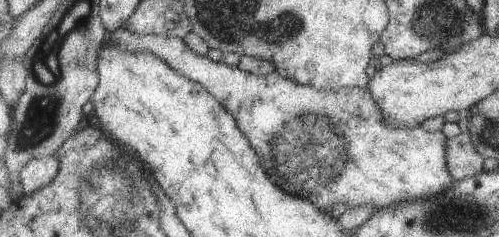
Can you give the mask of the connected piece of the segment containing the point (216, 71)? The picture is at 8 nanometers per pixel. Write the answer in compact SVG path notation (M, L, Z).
M125 25L110 33L108 38L110 43L121 50L135 54L145 51L156 54L168 62L173 70L203 84L236 118L271 178L285 190L312 200L322 210L331 209L336 204L347 204L348 207L375 205L382 209L398 202L431 198L454 185L455 180L447 160L449 139L442 130L430 132L420 126L389 126L368 87L325 90L284 77L277 70L266 75L253 74L244 71L239 64L228 66L221 61L214 62L207 56L201 56L182 38L135 34Z

